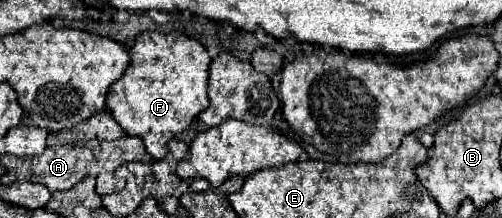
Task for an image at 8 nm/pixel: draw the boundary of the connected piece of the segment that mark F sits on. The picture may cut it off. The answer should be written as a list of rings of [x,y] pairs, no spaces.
[[[147,31],[147,33],[137,35],[135,45],[131,47],[129,55],[131,55],[131,63],[129,63],[125,75],[117,83],[113,83],[107,93],[107,109],[113,115],[113,119],[123,127],[125,135],[141,137],[147,153],[159,161],[167,155],[169,139],[173,139],[177,133],[185,131],[193,123],[193,119],[205,107],[209,107],[209,99],[207,99],[209,71],[207,69],[209,69],[211,57],[209,57],[207,49],[195,39],[189,39],[181,33],[163,35],[157,31]]]

